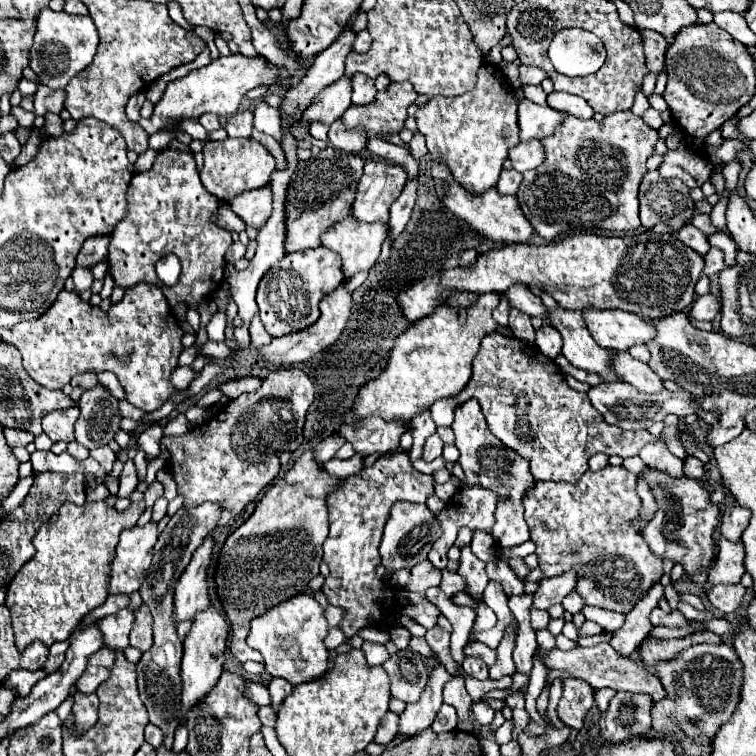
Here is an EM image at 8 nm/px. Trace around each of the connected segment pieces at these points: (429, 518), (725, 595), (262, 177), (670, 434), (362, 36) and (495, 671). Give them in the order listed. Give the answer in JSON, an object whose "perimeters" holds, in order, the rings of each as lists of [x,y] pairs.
{"perimeters":[[[[398,502],[390,510],[390,518],[384,528],[384,538],[380,542],[380,556],[382,564],[388,570],[400,570],[400,568],[412,568],[414,564],[426,560],[434,540],[442,536],[442,528],[438,524],[438,518],[426,508],[426,504],[412,504],[412,502]]],[[[728,584],[728,586],[716,586],[716,588],[712,588],[708,592],[708,600],[720,612],[730,614],[730,612],[734,612],[740,606],[744,594],[746,594],[746,590],[744,590],[742,584]]],[[[226,138],[222,142],[208,140],[204,144],[204,166],[200,170],[200,180],[204,188],[216,196],[222,202],[234,200],[234,196],[252,190],[252,188],[264,188],[276,170],[274,156],[256,140],[238,140],[238,138]]],[[[666,426],[662,432],[662,437],[669,451],[681,460],[684,460],[686,458],[686,452],[679,441],[680,434],[681,432],[675,426]]],[[[362,30],[356,34],[356,40],[352,44],[352,50],[362,54],[362,52],[368,52],[370,50],[370,44],[372,44],[372,36],[368,34],[368,30]]],[[[513,619],[508,625],[496,649],[497,661],[495,665],[489,667],[489,678],[493,680],[499,680],[506,675],[512,676],[516,673],[516,667],[512,659],[512,653],[516,645],[516,635],[514,633],[516,623],[516,620]]]]}

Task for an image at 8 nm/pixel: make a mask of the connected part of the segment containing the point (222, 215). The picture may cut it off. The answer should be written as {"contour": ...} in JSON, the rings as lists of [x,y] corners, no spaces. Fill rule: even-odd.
{"contour":[[[228,204],[218,208],[218,226],[222,226],[222,230],[228,232],[242,232],[246,228],[246,224],[230,210]]]}

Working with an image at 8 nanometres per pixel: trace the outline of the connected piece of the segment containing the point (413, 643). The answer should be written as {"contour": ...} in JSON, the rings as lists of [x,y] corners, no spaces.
{"contour":[[[412,638],[410,640],[410,650],[420,654],[420,656],[426,656],[426,658],[436,658],[436,652],[426,644],[424,638]]]}

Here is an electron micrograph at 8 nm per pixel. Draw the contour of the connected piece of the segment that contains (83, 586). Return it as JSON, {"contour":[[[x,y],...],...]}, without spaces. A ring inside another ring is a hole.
{"contour":[[[104,500],[86,502],[84,506],[66,502],[40,526],[32,540],[36,554],[14,576],[6,596],[18,650],[24,650],[34,640],[40,640],[46,646],[68,640],[80,620],[106,602],[110,560],[118,536],[122,530],[136,526],[144,508],[144,502],[134,502],[124,512],[110,508]]]}

